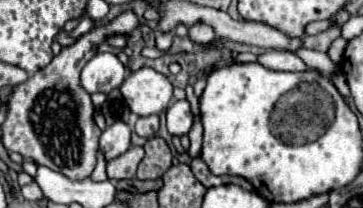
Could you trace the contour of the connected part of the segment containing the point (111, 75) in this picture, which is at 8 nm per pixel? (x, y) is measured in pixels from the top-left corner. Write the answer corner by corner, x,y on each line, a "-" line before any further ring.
97,53
81,71
81,85
89,93
109,93
125,79
125,67
115,53

